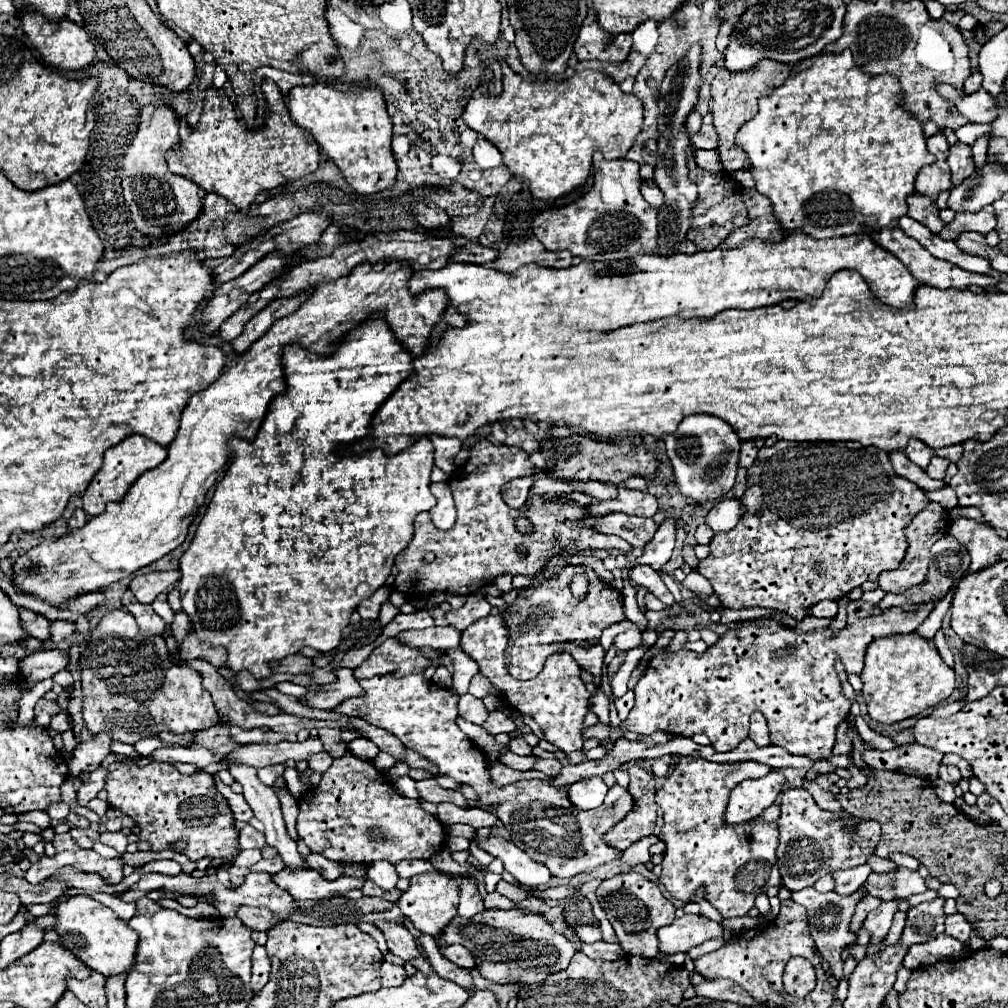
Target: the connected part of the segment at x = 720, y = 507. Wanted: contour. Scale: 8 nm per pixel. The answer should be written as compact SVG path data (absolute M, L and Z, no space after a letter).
M728 497L728 499L722 499L718 501L718 505L714 505L708 515L706 515L706 525L718 533L718 531L728 531L728 529L734 529L738 519L742 517L742 507L738 503L738 499L734 497Z

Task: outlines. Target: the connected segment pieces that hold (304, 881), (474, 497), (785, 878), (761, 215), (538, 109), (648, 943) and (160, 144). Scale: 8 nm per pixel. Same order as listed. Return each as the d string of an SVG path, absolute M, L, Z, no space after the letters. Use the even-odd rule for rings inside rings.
M284 869L274 875L274 881L282 889L292 893L294 899L330 899L362 885L360 879L352 879L348 875L328 881L314 869L304 869L304 871Z
M486 439L476 441L470 451L470 459L464 467L458 467L450 475L450 489L456 501L458 519L456 525L448 531L440 531L430 521L430 513L420 513L414 519L414 537L410 545L396 555L396 583L394 589L402 593L408 601L418 597L428 599L432 593L456 593L456 595L472 595L480 587L490 585L498 575L510 573L512 577L524 575L534 577L540 573L544 563L554 555L562 553L578 553L584 549L620 549L622 553L632 551L632 545L622 541L616 535L604 535L592 527L584 527L584 519L610 515L610 513L636 513L642 517L652 517L658 511L658 501L654 495L644 491L634 491L626 487L618 487L616 499L598 501L596 499L582 507L574 505L576 501L566 497L554 497L548 501L544 495L534 495L520 509L512 509L502 499L504 483L516 477L534 475L534 465L526 451L520 447L508 445L492 445ZM524 515L534 525L532 535L524 535L516 529L516 519ZM524 547L524 555L518 549ZM434 551L436 559L432 563L424 561L424 555Z
M792 787L792 789L782 791L782 795L780 795L780 817L778 817L780 843L778 843L776 855L778 855L778 867L780 867L780 875L782 875L782 885L786 889L798 891L798 889L804 889L804 887L812 887L814 881L820 879L820 875L824 875L824 873L832 873L836 869L852 869L852 867L858 867L858 865L866 863L866 857L874 851L874 847L878 843L880 825L876 821L856 819L858 831L854 835L848 835L842 829L840 817L846 817L846 815L836 815L836 813L818 809L812 795L802 787Z
M744 189L744 205L750 213L750 223L736 229L728 239L720 243L720 247L736 247L736 243L742 243L744 239L764 239L764 241L780 241L784 237L784 231L776 217L772 215L770 201L760 195L756 189Z
M502 61L502 73L504 73L502 95L488 97L484 87L476 89L466 105L466 111L462 113L462 119L470 129L484 135L490 143L498 147L498 151L504 155L506 169L514 177L526 181L530 193L536 199L542 201L558 199L582 187L590 175L590 163L594 151L600 151L606 159L624 157L642 129L642 117L644 117L642 101L634 95L622 93L620 87L600 71L582 71L570 77L568 81L560 83L556 81L540 83L540 81L524 81Z
M624 873L602 881L602 885L596 889L596 897L600 907L606 911L606 917L612 923L624 953L656 957L658 953L656 931L664 925L670 925L676 917L674 903L662 895L658 885L638 873Z
M148 105L142 109L136 135L122 157L122 197L130 211L136 229L144 237L156 237L160 241L180 233L190 221L194 221L202 209L196 183L172 175L166 169L166 153L176 147L178 119L166 105Z

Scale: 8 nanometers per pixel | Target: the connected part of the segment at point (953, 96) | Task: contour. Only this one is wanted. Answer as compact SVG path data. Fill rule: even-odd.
M938 83L936 85L936 91L952 101L956 105L956 109L966 117L970 119L970 123L992 123L998 115L996 111L996 105L992 103L992 97L980 89L976 93L964 93L952 85L944 85L944 83Z

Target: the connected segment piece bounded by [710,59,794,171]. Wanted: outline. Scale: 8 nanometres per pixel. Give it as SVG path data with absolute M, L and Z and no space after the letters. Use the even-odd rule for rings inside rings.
M762 59L756 67L752 67L752 71L738 71L738 73L736 71L724 71L724 69L718 71L718 75L714 77L712 87L710 87L710 93L712 93L710 111L714 115L714 127L716 127L718 135L720 135L718 151L720 151L724 171L736 171L736 169L740 169L744 165L746 155L744 155L744 151L740 147L734 145L734 137L736 137L738 129L746 121L750 121L754 117L754 113L758 111L758 99L764 97L764 95L770 95L774 87L782 85L790 77L792 69L794 69L794 65L790 65L790 63L776 63L774 59Z

